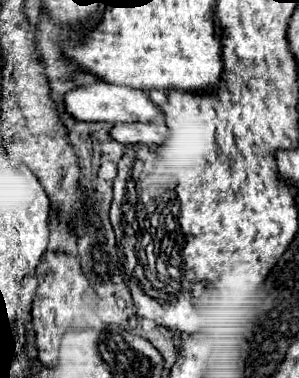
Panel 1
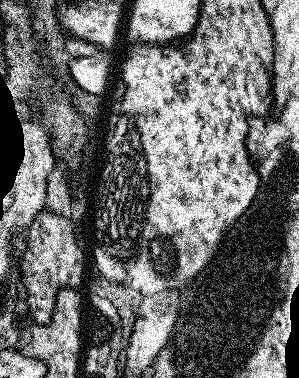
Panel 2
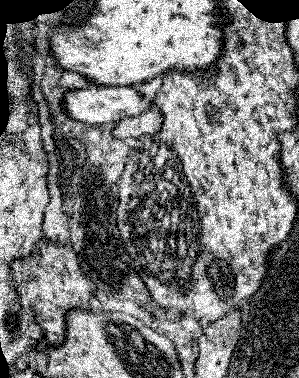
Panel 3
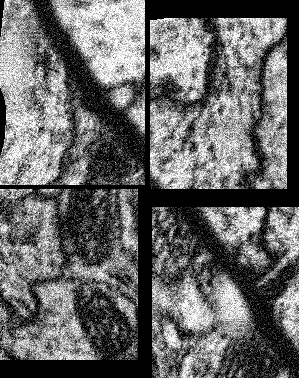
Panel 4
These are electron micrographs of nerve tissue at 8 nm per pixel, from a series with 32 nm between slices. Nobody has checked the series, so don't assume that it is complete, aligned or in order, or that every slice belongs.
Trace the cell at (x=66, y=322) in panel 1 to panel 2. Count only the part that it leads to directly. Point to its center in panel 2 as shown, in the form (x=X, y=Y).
(x=53, y=257)

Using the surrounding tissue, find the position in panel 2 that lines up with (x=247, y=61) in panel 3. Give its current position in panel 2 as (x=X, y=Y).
(x=219, y=23)

